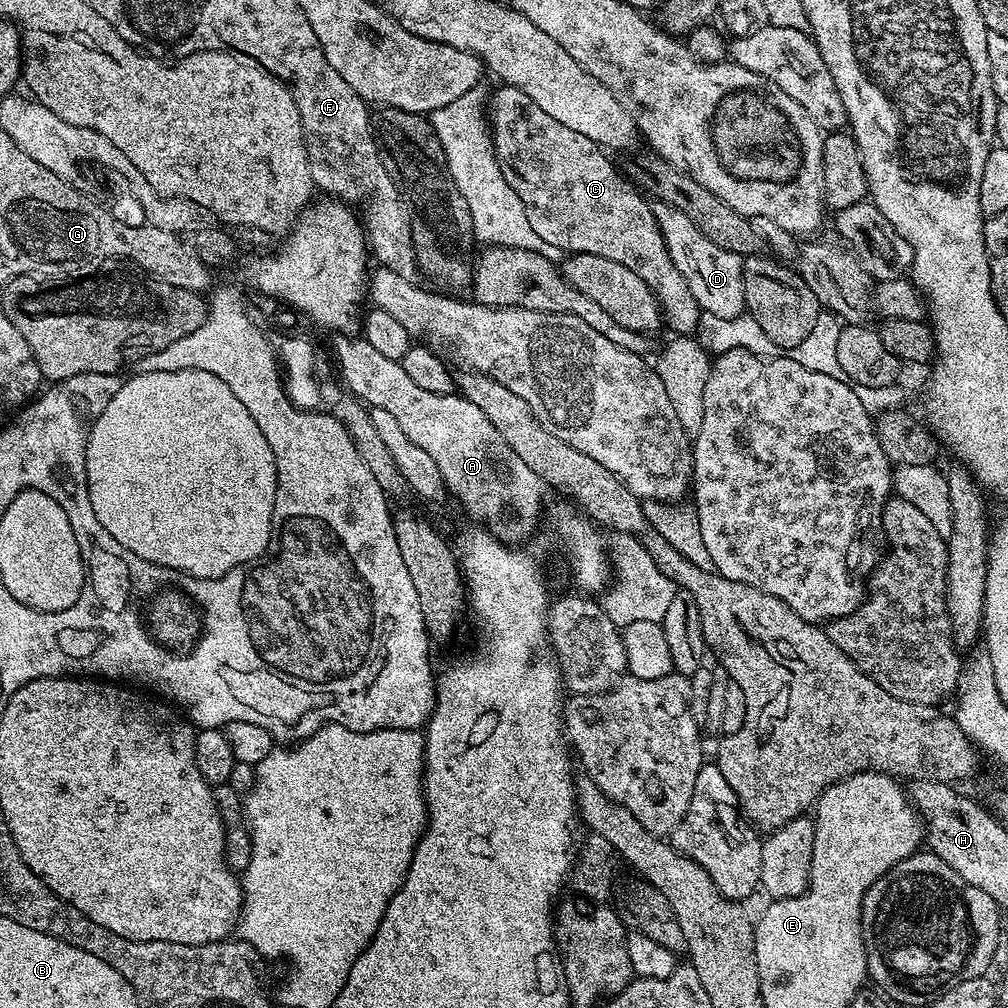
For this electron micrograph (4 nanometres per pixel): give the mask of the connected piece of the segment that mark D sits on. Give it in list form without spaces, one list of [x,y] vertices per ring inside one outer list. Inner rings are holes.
[[[657,203],[654,211],[656,213],[656,221],[660,227],[660,233],[666,242],[666,250],[670,254],[678,274],[682,274],[682,278],[686,278],[686,286],[690,286],[692,297],[700,303],[701,309],[707,315],[717,316],[726,322],[735,321],[739,317],[736,315],[745,311],[744,261],[742,257],[730,250],[722,250],[722,246],[714,246],[714,242],[710,242],[710,238],[706,238],[706,234],[702,234],[698,230],[698,226],[694,226],[694,222],[690,222],[690,218],[686,218],[686,214],[682,214],[682,210],[678,210],[669,204]]]

